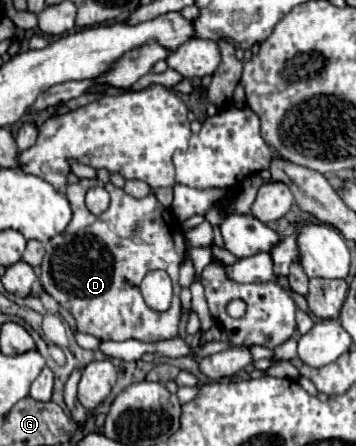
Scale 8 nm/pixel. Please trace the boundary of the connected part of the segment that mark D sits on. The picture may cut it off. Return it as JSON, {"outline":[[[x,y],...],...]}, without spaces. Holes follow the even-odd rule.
{"outline":[[[80,180],[78,184],[66,186],[66,198],[72,206],[72,220],[62,234],[54,236],[46,244],[46,256],[42,262],[42,274],[40,282],[42,288],[62,306],[66,308],[78,324],[78,332],[92,334],[100,340],[142,340],[142,342],[154,342],[154,340],[168,340],[178,336],[178,320],[180,320],[180,284],[178,284],[178,268],[182,260],[186,258],[186,240],[184,232],[180,230],[176,218],[156,200],[154,194],[148,194],[146,198],[134,198],[126,194],[122,188],[116,188],[114,184],[104,184],[104,188],[110,194],[110,206],[100,216],[90,214],[90,210],[84,204],[84,196],[88,188],[98,186],[98,180]],[[150,270],[166,270],[172,278],[174,286],[174,300],[168,312],[154,312],[146,306],[140,294],[140,282]]]}

